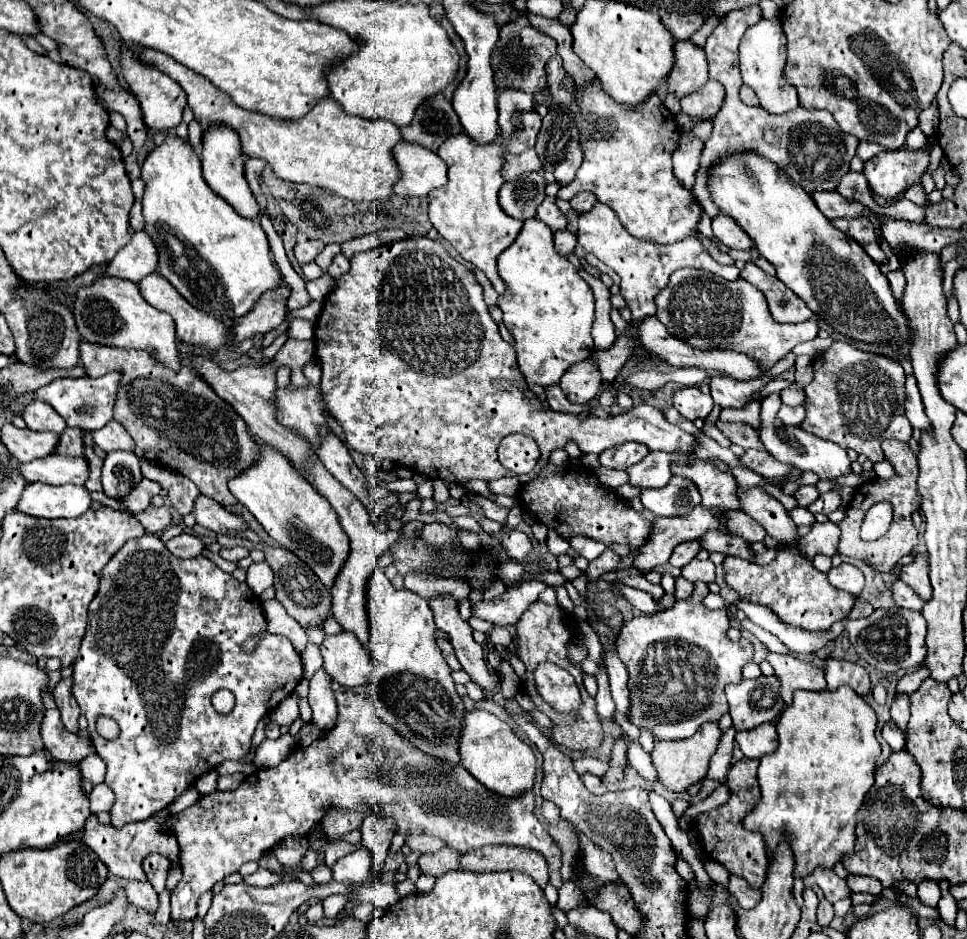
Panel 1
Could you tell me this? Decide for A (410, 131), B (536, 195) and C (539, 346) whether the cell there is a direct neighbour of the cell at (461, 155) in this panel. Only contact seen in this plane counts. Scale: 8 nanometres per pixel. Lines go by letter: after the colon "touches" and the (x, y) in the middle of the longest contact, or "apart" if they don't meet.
A: touches (446, 139)
B: touches (502, 209)
C: touches (497, 264)

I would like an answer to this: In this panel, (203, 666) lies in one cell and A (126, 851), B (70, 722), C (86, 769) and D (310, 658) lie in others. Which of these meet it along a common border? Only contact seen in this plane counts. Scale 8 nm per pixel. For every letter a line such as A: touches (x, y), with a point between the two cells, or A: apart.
A: touches (131, 823)
B: touches (74, 697)
C: touches (105, 765)
D: touches (302, 664)

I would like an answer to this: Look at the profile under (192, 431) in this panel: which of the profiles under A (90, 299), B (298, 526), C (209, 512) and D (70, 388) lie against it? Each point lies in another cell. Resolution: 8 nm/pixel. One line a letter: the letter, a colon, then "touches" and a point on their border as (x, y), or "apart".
A: touches (134, 350)
B: touches (242, 473)
C: touches (213, 499)
D: touches (116, 389)

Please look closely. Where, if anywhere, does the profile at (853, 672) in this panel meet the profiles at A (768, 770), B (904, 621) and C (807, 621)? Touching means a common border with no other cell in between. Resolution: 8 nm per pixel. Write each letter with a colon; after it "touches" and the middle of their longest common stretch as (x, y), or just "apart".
A: touches (847, 685)
B: touches (865, 665)
C: apart

